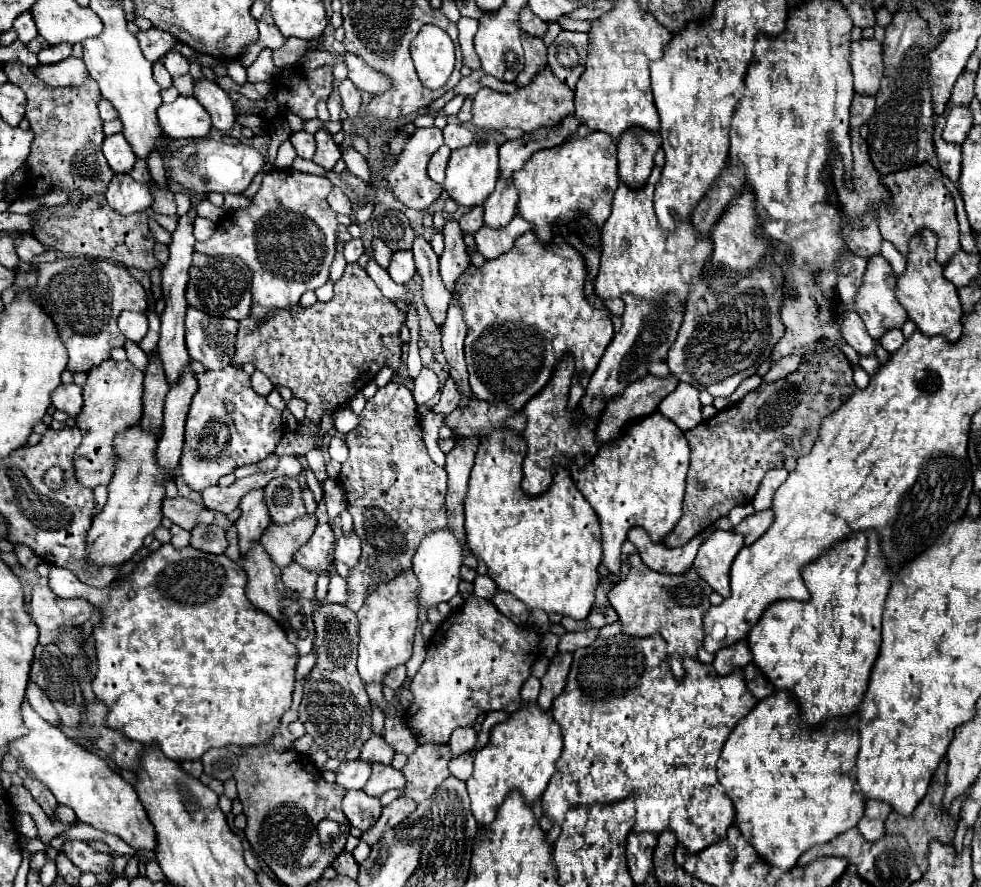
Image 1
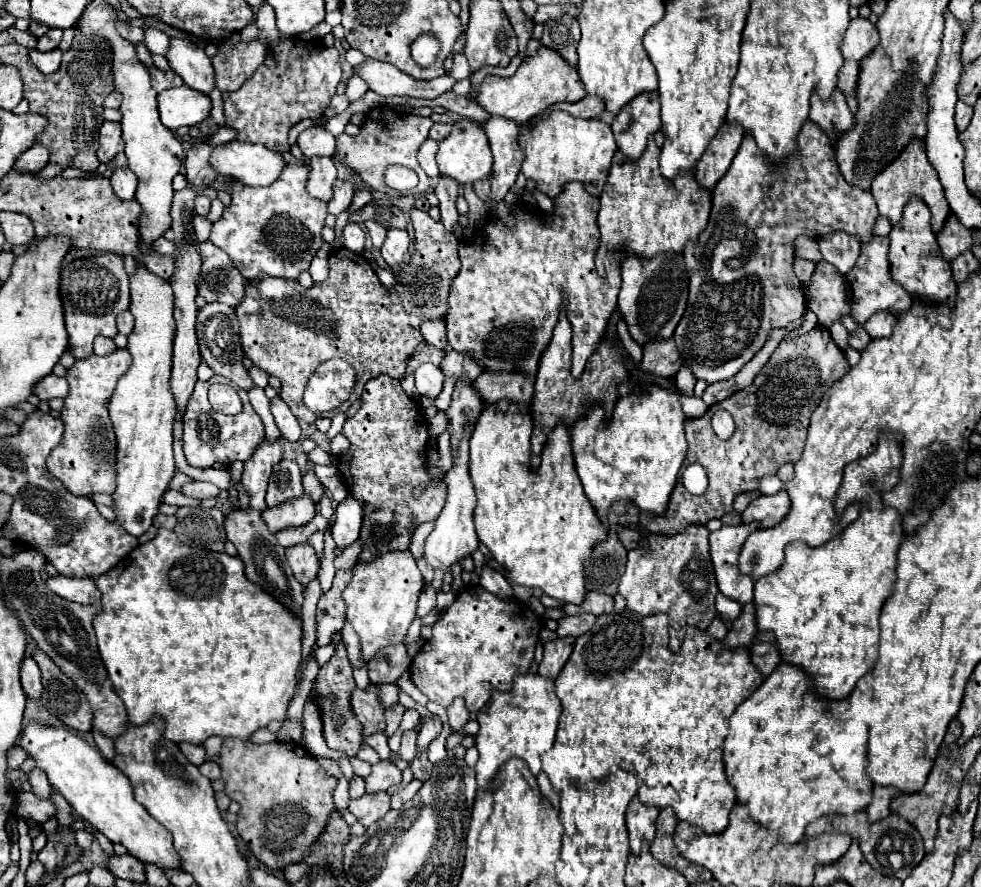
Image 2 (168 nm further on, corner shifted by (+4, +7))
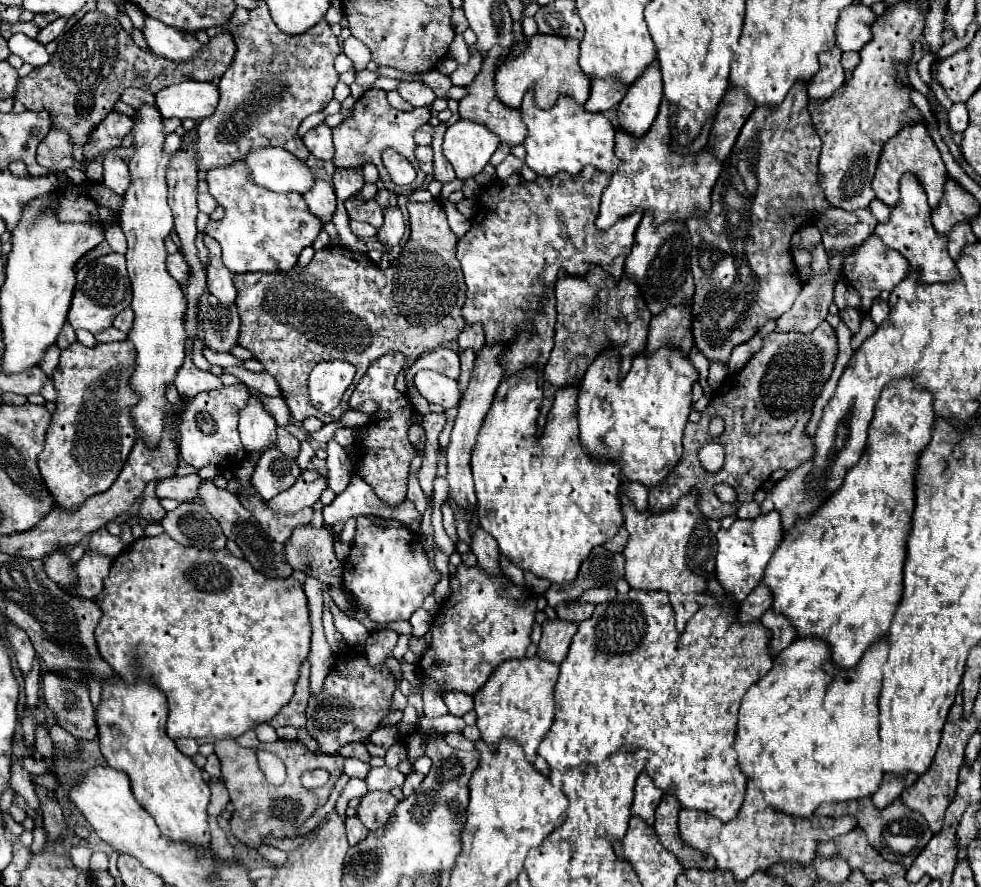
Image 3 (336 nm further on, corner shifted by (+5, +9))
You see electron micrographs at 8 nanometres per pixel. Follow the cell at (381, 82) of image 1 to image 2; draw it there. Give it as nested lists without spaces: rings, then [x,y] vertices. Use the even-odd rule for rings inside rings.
[[[367,60],[363,66],[353,70],[359,74],[373,92],[381,96],[409,96],[409,98],[427,98],[433,100],[443,92],[451,90],[457,82],[451,76],[439,76],[433,80],[415,80],[395,66],[379,60]]]

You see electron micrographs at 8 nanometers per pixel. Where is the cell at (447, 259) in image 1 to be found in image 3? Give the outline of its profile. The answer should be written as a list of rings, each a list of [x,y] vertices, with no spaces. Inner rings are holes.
[[[444,124],[436,126],[434,140],[432,140],[432,150],[434,150],[434,180],[438,180],[440,184],[452,182],[456,178],[452,164],[442,154],[442,136],[444,136],[444,132],[446,132]]]

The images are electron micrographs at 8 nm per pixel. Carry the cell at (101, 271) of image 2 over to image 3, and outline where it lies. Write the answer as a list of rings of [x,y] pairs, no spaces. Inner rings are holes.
[[[106,254],[96,260],[90,260],[76,272],[76,290],[68,310],[68,322],[74,330],[90,330],[92,334],[104,332],[112,326],[112,320],[118,312],[130,306],[132,290],[126,274],[126,258],[122,254]]]

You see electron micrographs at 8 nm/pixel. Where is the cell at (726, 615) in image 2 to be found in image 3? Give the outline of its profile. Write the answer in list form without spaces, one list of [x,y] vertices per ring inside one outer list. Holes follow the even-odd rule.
[[[800,638],[794,640],[788,648],[784,648],[776,658],[774,658],[774,666],[772,670],[760,678],[742,698],[740,704],[740,714],[738,714],[738,732],[736,732],[736,740],[734,740],[734,750],[738,754],[738,766],[742,770],[742,774],[752,780],[756,784],[758,790],[762,790],[764,800],[774,808],[780,810],[784,814],[790,816],[800,816],[800,818],[808,818],[814,814],[814,810],[820,804],[826,802],[848,802],[848,800],[856,800],[856,798],[866,798],[872,796],[882,782],[882,768],[880,768],[880,754],[882,754],[882,740],[880,740],[880,708],[878,708],[878,700],[880,700],[880,686],[882,686],[882,666],[888,658],[888,644],[886,638],[878,640],[874,646],[868,648],[868,652],[862,656],[860,664],[852,670],[840,670],[832,664],[830,660],[830,650],[828,646],[818,640],[818,638]]]

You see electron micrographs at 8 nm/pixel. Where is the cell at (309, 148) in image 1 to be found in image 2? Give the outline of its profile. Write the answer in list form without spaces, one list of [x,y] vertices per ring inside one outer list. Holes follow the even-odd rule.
[[[309,128],[297,140],[305,158],[313,156],[333,156],[335,152],[335,136],[325,128]]]

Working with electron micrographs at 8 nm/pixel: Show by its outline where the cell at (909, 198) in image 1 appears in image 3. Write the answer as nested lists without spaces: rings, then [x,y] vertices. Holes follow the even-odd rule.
[[[912,124],[912,126],[904,126],[894,138],[890,138],[886,144],[884,144],[884,150],[882,150],[882,156],[880,156],[880,162],[878,162],[878,170],[876,170],[876,176],[872,180],[872,188],[876,192],[876,198],[882,200],[886,206],[894,208],[896,202],[898,202],[898,196],[900,196],[900,178],[902,174],[914,174],[922,188],[926,190],[926,196],[928,196],[928,202],[930,202],[930,208],[936,210],[938,208],[938,202],[942,200],[944,196],[944,184],[948,180],[948,172],[944,168],[944,162],[940,158],[940,152],[934,144],[934,140],[930,138],[928,130],[924,124]]]

